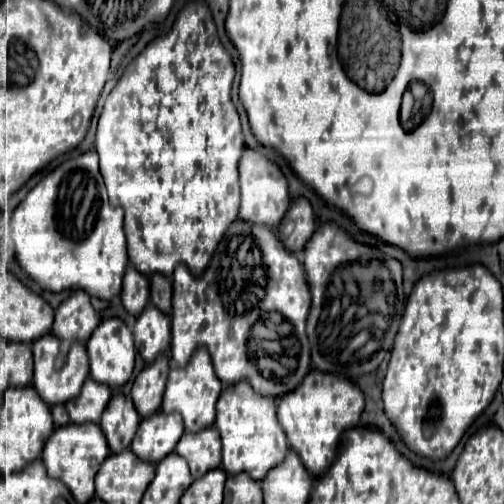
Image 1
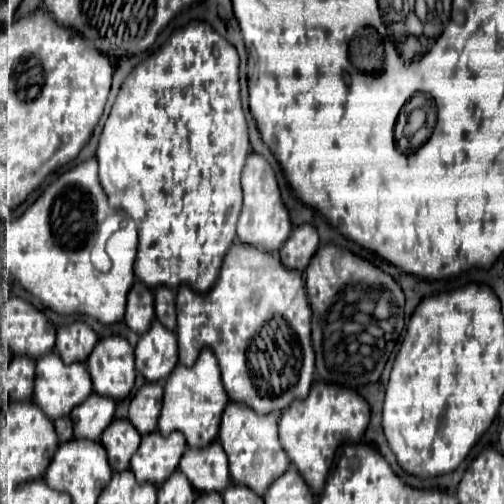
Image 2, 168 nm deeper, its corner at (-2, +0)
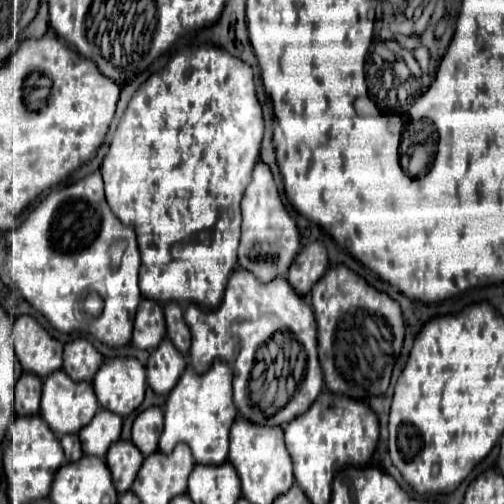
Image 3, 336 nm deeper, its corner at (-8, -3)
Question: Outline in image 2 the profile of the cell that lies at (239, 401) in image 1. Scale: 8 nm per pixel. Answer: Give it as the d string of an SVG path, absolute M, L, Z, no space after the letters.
M230 401L222 415L218 439L228 455L232 483L250 487L250 491L254 491L260 497L266 493L266 487L270 487L270 483L274 483L274 479L284 475L290 467L288 455L284 453L280 439L278 439L278 415L276 413L258 415L250 407Z

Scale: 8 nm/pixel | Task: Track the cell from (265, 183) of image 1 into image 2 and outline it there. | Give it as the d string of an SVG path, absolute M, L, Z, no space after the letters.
M258 153L248 155L248 161L246 161L246 167L242 173L242 189L244 189L244 207L242 207L242 213L238 219L238 241L258 247L260 251L278 253L282 243L286 243L286 239L292 231L292 225L290 225L288 211L280 199L274 171L262 155L258 155Z

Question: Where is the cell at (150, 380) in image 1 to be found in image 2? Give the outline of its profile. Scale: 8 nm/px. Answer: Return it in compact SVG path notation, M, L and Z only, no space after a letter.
M146 383L130 403L130 423L140 435L156 431L162 409L162 383Z

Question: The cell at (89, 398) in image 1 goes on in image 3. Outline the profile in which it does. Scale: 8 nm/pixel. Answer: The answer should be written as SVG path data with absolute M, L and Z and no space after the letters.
M102 408L96 412L96 416L88 426L80 428L78 436L84 446L84 454L96 454L98 458L104 458L108 446L120 438L120 432L122 432L122 418Z

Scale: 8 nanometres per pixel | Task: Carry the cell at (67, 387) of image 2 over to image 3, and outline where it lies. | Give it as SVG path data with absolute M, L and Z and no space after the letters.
M56 370L44 378L40 416L48 422L54 434L76 434L80 426L86 426L92 420L96 410L98 410L98 402L90 382L76 382L64 370Z

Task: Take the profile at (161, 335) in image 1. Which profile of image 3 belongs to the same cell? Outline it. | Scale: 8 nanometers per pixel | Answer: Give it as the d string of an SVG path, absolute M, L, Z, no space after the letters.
M164 338L156 350L152 350L146 364L146 382L156 394L168 394L184 372L186 358L172 344L170 338Z

